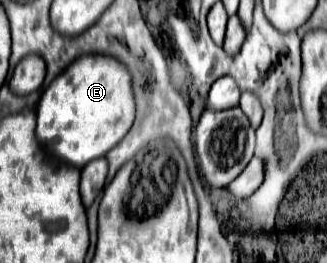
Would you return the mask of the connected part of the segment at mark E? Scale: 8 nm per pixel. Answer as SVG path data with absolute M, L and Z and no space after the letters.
M85 54L71 62L41 94L37 104L37 140L71 166L83 168L87 162L105 156L131 128L135 102L131 76L113 56Z

